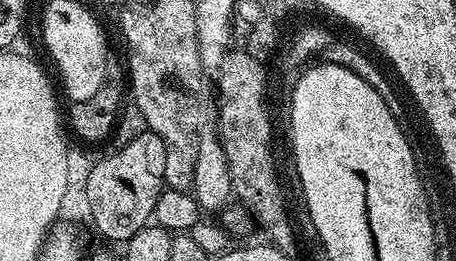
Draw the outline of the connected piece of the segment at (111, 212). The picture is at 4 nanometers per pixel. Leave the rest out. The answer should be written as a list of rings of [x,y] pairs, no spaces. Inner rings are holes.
[[[141,131],[122,149],[106,155],[93,165],[85,181],[85,201],[93,216],[93,225],[109,241],[124,243],[153,221],[155,203],[166,188],[165,168],[167,151],[163,139],[148,131]]]

